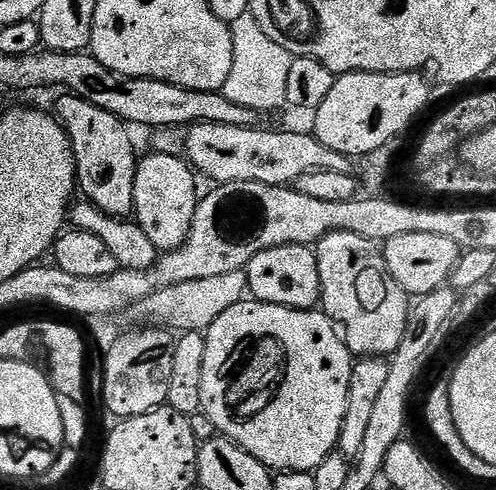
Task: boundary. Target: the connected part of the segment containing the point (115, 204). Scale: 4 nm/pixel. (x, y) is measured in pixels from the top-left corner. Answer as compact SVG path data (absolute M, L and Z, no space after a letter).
M64 96L54 107L54 113L72 141L79 193L112 218L127 219L134 210L134 180L138 161L136 146L132 143L133 131L121 118L90 104L85 98Z

